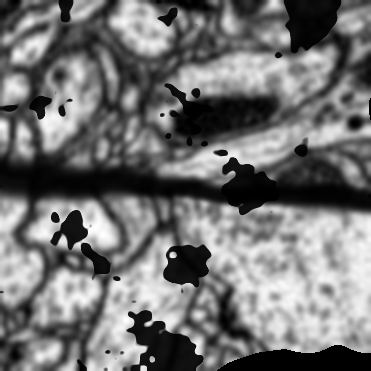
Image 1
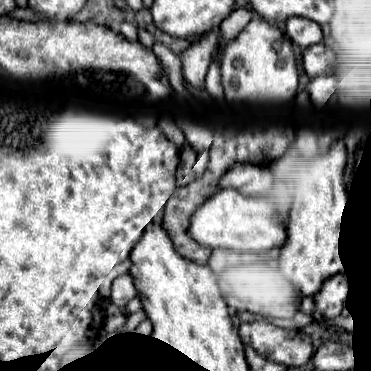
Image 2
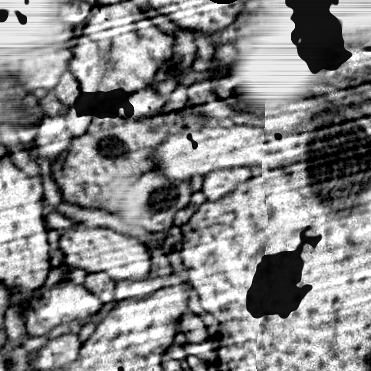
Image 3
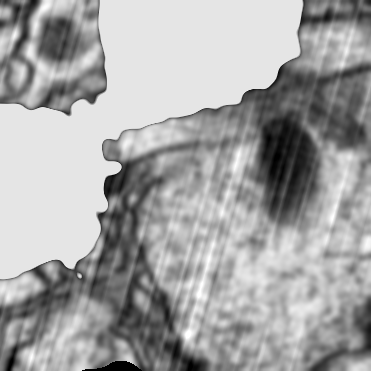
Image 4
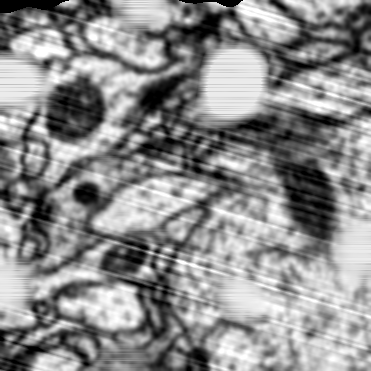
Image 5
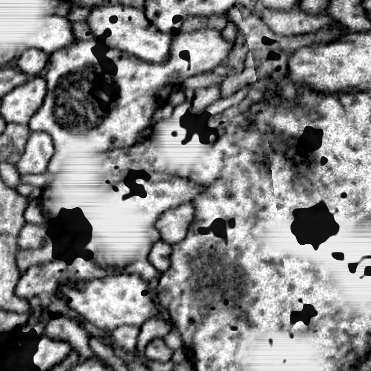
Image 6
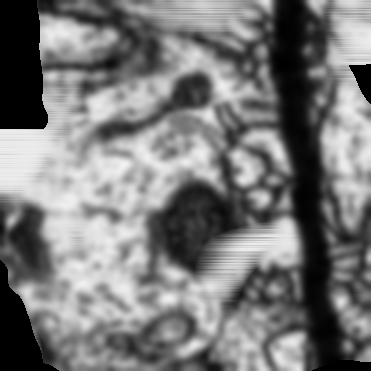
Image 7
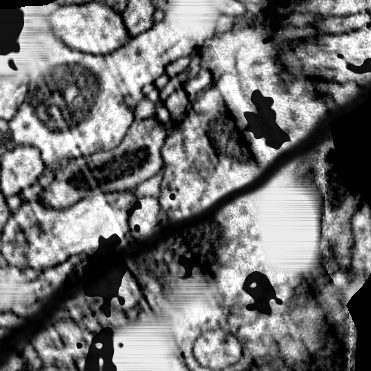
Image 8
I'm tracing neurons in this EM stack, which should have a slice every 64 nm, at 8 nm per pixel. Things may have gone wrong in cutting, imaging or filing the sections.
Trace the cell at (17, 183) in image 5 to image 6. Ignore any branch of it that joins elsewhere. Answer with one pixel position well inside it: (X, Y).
(42, 181)

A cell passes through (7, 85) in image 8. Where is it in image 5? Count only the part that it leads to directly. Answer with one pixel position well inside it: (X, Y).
(9, 125)

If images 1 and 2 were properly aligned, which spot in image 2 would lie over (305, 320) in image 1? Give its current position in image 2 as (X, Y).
(44, 300)

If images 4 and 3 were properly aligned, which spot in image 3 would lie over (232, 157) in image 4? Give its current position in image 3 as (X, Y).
(284, 144)

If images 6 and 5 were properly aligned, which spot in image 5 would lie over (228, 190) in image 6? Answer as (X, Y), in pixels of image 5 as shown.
(227, 189)

